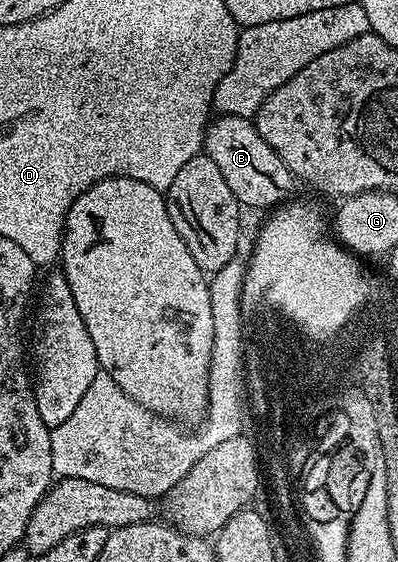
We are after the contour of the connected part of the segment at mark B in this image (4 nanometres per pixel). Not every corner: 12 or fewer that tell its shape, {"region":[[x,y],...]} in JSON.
{"region":[[218,115],[203,152],[237,203],[272,210],[293,173],[252,119]]}

